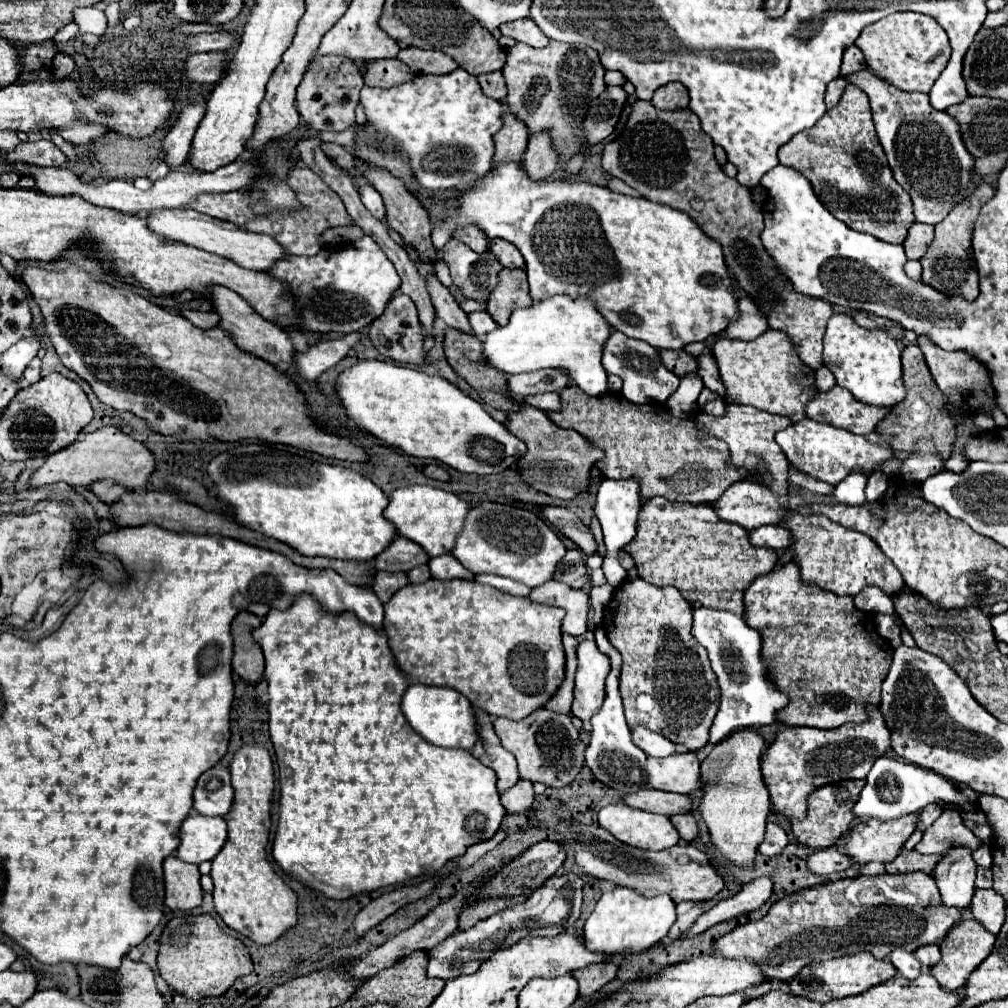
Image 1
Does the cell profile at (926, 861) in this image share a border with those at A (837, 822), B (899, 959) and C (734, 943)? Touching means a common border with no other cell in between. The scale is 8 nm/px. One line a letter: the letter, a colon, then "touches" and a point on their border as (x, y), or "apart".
A: apart
B: apart
C: touches (909, 872)

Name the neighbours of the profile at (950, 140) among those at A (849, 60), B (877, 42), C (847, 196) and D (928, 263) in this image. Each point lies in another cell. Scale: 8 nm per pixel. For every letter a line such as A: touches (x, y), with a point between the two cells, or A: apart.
A: touches (855, 73)
B: touches (901, 89)
C: touches (883, 149)
D: touches (956, 204)

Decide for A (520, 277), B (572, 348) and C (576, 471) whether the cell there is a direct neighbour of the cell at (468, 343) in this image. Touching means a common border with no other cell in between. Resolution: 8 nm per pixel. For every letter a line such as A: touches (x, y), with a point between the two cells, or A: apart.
A: apart
B: touches (489, 365)
C: touches (513, 409)

